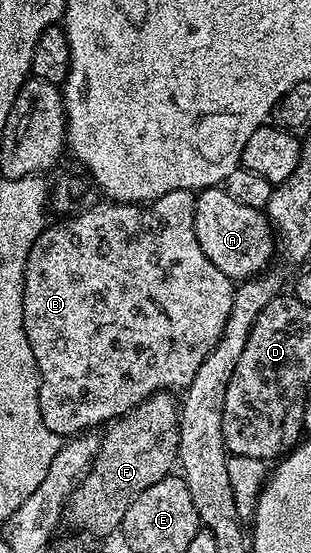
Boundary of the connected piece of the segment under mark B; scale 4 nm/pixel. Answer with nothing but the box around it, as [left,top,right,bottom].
[22,190,234,435]

